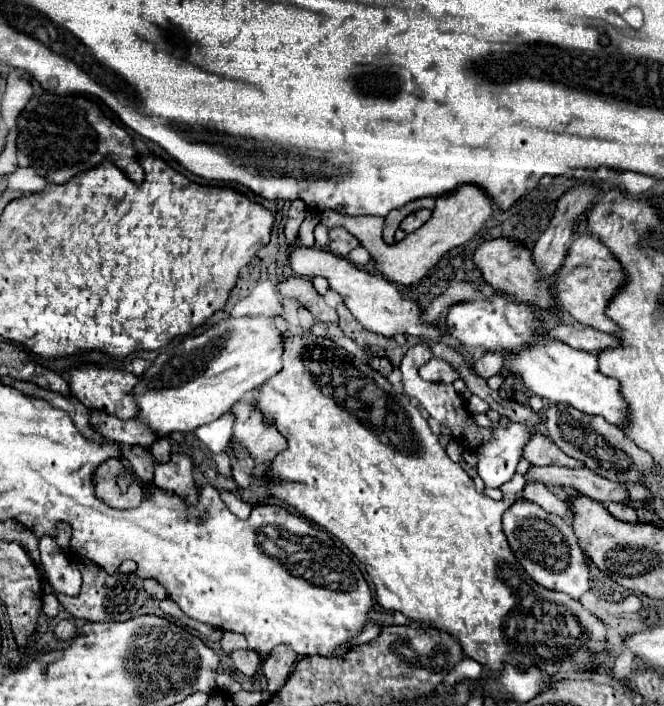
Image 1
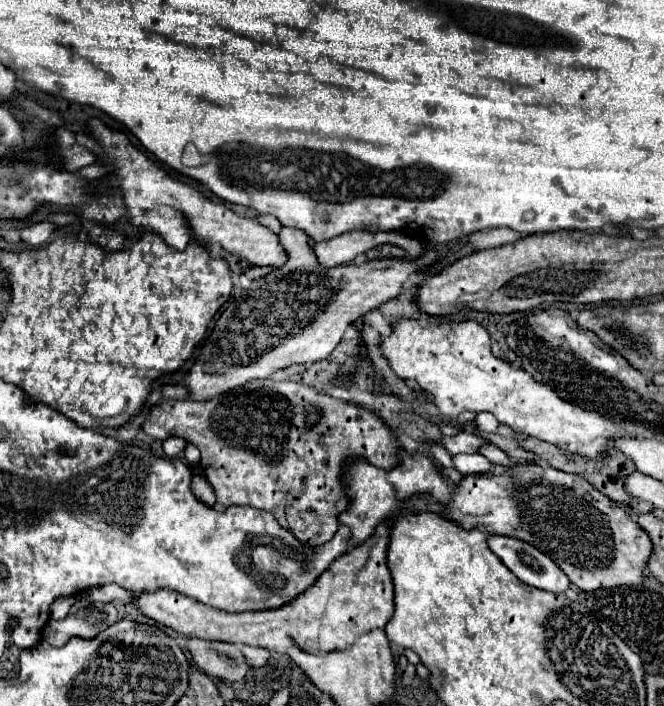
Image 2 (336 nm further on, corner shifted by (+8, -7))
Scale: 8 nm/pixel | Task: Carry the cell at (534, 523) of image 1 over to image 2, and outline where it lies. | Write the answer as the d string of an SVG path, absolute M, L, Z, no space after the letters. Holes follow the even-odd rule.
M488 535L488 547L526 585L552 593L564 593L570 585L570 579L550 557L522 539Z

